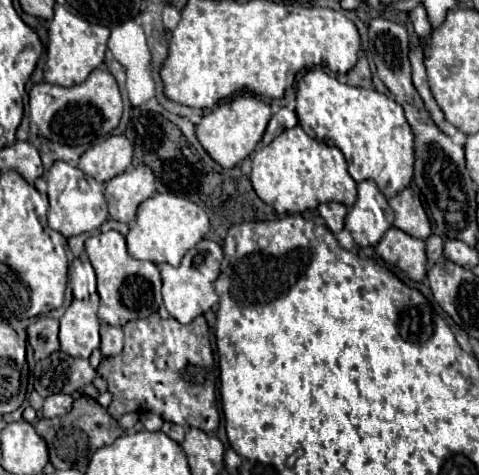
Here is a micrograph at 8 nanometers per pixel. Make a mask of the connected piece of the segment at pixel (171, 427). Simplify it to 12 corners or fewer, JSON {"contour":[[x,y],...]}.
{"contour":[[164,423],[162,431],[176,443],[184,441],[186,429],[176,423]]}

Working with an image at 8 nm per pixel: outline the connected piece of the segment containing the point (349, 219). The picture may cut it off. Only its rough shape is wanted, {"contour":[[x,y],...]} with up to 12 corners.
{"contour":[[374,181],[358,183],[346,229],[360,247],[392,227],[388,199]]}

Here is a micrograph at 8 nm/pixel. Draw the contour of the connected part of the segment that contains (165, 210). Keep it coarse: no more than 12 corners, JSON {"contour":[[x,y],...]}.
{"contour":[[156,193],[138,207],[128,253],[180,265],[204,239],[196,203]]}

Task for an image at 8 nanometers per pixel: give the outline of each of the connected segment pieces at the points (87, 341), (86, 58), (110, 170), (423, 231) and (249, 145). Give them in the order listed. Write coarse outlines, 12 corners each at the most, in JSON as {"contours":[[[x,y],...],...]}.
{"contours":[[[98,295],[72,301],[60,345],[88,359],[100,345]],[[56,5],[44,81],[80,85],[104,63],[108,27]],[[112,135],[82,153],[78,169],[106,183],[124,173],[132,145]],[[406,187],[392,197],[394,227],[430,237],[428,215],[418,195]],[[256,95],[216,105],[196,125],[208,155],[234,167],[272,117]]]}

